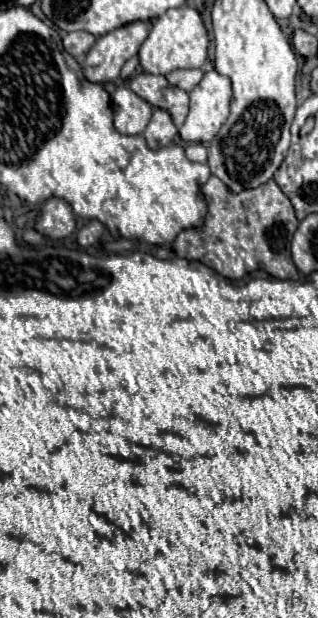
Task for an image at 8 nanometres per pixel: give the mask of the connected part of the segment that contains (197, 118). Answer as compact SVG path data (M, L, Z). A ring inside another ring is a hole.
M208 71L190 91L190 113L180 127L186 143L210 143L230 113L230 79Z

